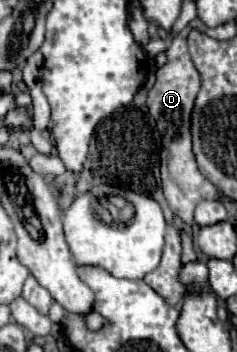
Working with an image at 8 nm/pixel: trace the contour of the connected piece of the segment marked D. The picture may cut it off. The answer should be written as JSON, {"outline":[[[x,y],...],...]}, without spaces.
{"outline":[[[195,18],[189,22],[171,42],[171,48],[165,52],[169,62],[157,70],[157,82],[149,92],[147,106],[153,118],[157,120],[157,130],[163,136],[163,158],[161,158],[161,184],[163,184],[163,194],[167,198],[167,204],[171,212],[181,218],[185,224],[193,224],[193,212],[195,206],[203,200],[219,200],[217,188],[197,170],[197,162],[191,150],[191,134],[189,134],[189,120],[191,120],[191,110],[195,96],[199,92],[199,72],[195,70],[189,50],[187,50],[187,36],[191,30],[201,30],[209,34],[209,28]]]}

